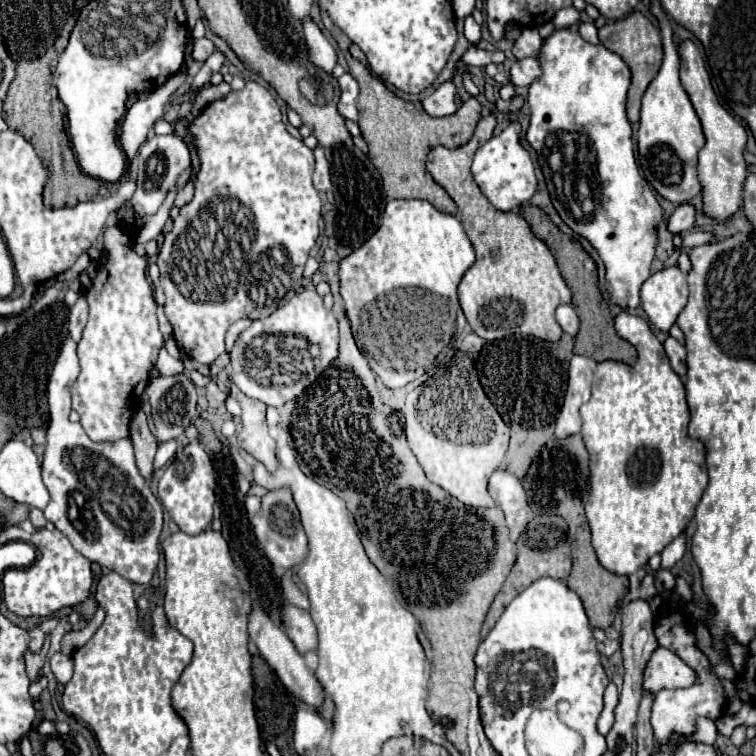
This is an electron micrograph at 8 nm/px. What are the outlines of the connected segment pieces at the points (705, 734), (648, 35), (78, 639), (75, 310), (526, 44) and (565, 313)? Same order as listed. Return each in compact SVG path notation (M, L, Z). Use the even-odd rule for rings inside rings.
M697 718L697 732L695 732L689 740L693 740L693 742L703 742L703 744L715 744L715 738L717 738L715 722L713 722L713 720Z
M631 12L627 18L599 28L599 40L605 48L619 54L625 60L625 64L631 68L633 78L631 78L631 88L627 94L627 116L633 124L637 124L639 122L639 110L641 110L641 98L643 98L649 82L657 76L661 62L663 62L661 34L641 12Z
M99 606L97 612L95 612L95 616L93 616L93 620L87 624L87 628L83 628L83 630L79 630L79 632L67 632L67 634L63 636L61 652L67 654L67 656L71 656L73 650L81 648L81 646L95 634L95 630L103 624L103 620L105 620L105 610Z
M79 294L79 300L75 302L75 306L69 312L69 334L75 342L81 340L81 332L83 332L83 326L87 322L87 312L89 312L87 300L83 294Z
M523 28L521 38L513 44L513 54L521 60L521 58L529 58L529 56L537 56L537 52L541 52L541 36L537 32L537 28Z
M559 306L557 308L557 322L563 328L563 332L575 336L579 332L579 318L571 306Z

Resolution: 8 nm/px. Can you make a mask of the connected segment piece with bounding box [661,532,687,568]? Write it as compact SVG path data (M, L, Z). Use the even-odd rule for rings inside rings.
M683 532L681 536L677 536L677 540L673 540L663 552L661 552L661 568L673 568L673 564L677 560L681 560L681 556L685 554L685 544L687 544L687 534Z

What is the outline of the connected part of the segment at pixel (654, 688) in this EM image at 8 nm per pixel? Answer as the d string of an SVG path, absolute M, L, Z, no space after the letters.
M657 648L643 674L643 690L657 694L663 688L687 688L693 686L697 674L689 668L675 652L667 648Z

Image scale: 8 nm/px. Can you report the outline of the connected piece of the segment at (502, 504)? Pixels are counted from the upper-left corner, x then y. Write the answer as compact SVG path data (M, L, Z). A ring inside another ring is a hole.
M499 468L489 478L489 494L505 514L511 540L517 540L525 526L535 518L535 512L529 508L521 480L513 472Z

